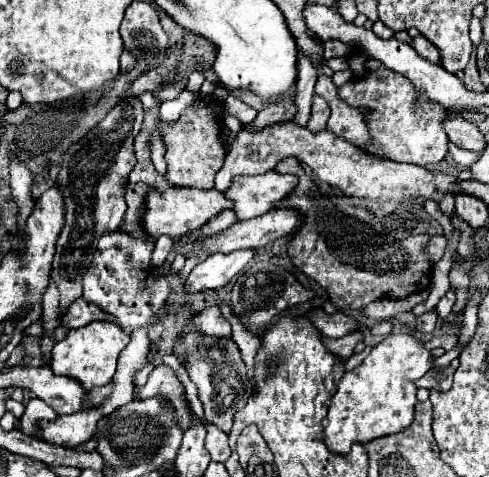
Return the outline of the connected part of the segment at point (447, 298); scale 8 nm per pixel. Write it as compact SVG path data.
M450 287L450 289L448 289L448 293L446 293L446 295L440 299L440 303L436 305L438 315L440 315L440 319L442 319L442 321L450 319L450 313L452 313L454 303L456 303L456 293L454 293L454 289Z

